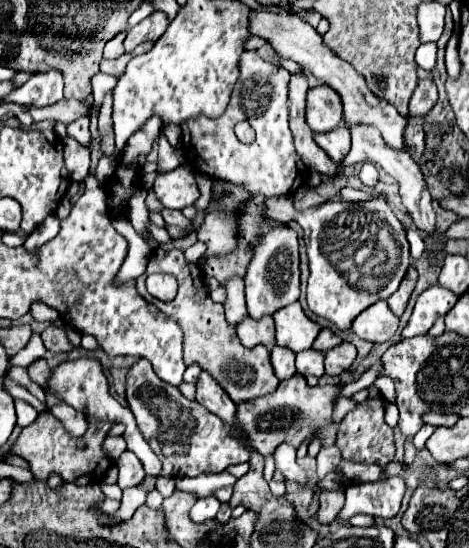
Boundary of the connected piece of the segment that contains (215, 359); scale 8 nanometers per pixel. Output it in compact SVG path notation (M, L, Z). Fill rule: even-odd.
M156 247L150 255L150 263L144 275L138 277L138 293L146 293L146 277L150 273L172 273L178 279L178 295L170 303L160 303L160 311L180 319L184 327L184 363L186 367L196 363L202 371L208 371L214 381L230 395L232 401L244 403L254 397L262 397L272 393L278 387L278 379L288 379L296 373L294 353L286 347L272 349L272 365L270 351L264 345L256 345L254 349L246 349L234 331L234 327L224 317L224 307L212 303L208 291L204 289L204 273L196 263L188 263L180 249L162 249ZM274 367L274 371L272 371ZM276 373L276 375L274 375ZM278 377L278 379L276 379Z

